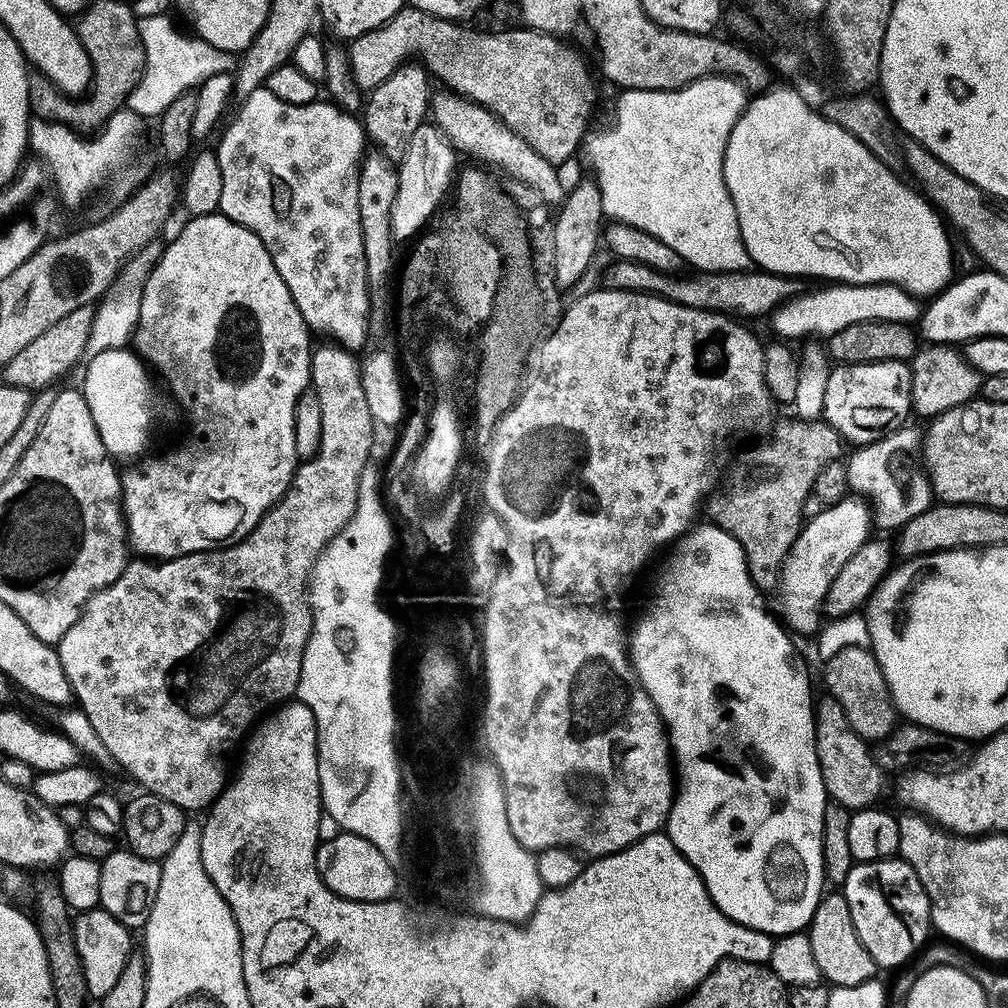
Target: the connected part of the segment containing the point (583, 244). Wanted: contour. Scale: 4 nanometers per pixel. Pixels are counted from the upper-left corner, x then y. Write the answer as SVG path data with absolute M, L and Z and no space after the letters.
M595 179L584 180L576 189L569 191L559 205L556 225L552 228L552 260L556 263L556 280L562 287L576 284L584 276L592 255L596 252L596 243L602 240L602 223L605 219L600 186Z

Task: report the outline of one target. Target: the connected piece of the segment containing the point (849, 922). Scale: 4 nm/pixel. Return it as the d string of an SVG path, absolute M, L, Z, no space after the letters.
M843 891L830 892L821 895L806 929L806 935L810 938L810 947L814 950L814 958L818 961L821 977L829 985L838 988L858 986L867 980L877 979L876 963L874 958L870 958L866 946L862 946L862 938L858 938L858 930L854 930L854 918L850 918L850 906L846 906Z

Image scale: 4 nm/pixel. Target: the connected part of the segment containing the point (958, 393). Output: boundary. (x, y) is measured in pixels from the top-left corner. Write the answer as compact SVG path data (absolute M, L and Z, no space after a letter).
M933 344L921 347L910 360L912 369L912 410L918 417L940 416L954 406L962 406L977 399L982 388L982 377L970 366L959 347L951 344Z

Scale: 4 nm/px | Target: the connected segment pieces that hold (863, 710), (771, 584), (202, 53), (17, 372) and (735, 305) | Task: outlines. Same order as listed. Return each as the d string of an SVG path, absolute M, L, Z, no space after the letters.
M846 646L838 650L838 654L827 657L823 663L827 695L835 698L838 706L842 706L846 722L850 722L850 726L854 726L856 733L864 740L883 742L898 727L898 713L882 674L882 666L878 666L871 647Z
M823 419L780 420L771 425L772 437L748 448L736 460L728 481L707 501L711 523L730 534L742 546L748 572L761 593L779 593L784 563L805 523L803 503L812 495L818 470L845 455L845 441Z
M148 15L137 21L139 38L143 44L144 71L139 83L128 96L126 106L137 114L137 117L163 115L167 106L184 92L199 89L206 78L225 71L229 67L229 57L204 40L183 36L169 19L170 16Z
M83 304L78 306L78 310L66 314L66 318L54 322L54 326L48 327L39 338L34 338L34 342L30 342L30 346L25 346L21 352L14 354L14 358L10 358L8 364L3 365L3 383L8 386L26 388L33 394L59 385L61 383L59 380L76 363L84 360L84 351L90 339L91 324L94 322L95 314L96 308L93 305Z
M613 259L612 265L604 272L605 289L613 292L641 292L647 296L657 296L687 308L703 308L705 312L723 312L736 318L744 316L764 316L805 291L803 279L783 276L777 272L745 270L743 272L697 271L696 276L673 274L642 266L637 260Z

